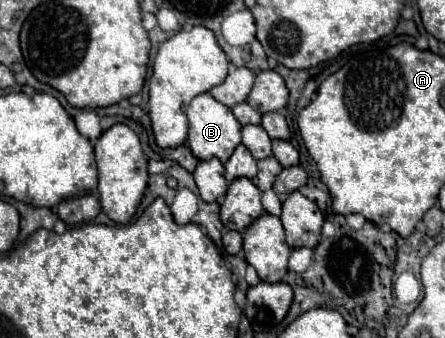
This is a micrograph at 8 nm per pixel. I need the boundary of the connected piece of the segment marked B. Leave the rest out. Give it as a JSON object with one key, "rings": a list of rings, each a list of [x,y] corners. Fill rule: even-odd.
{"rings":[[[202,93],[192,99],[192,103],[188,105],[188,123],[190,123],[188,145],[194,153],[194,157],[198,157],[198,159],[218,157],[222,163],[226,163],[240,143],[242,125],[236,121],[234,113],[226,105],[216,101],[210,93]]]}

